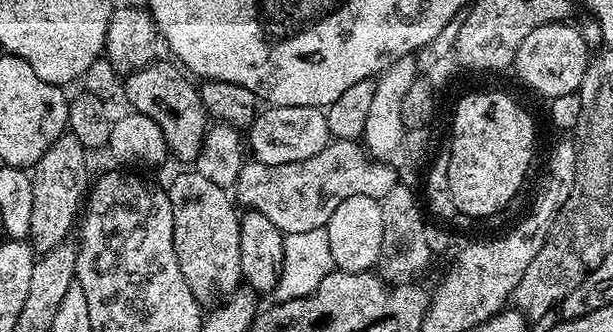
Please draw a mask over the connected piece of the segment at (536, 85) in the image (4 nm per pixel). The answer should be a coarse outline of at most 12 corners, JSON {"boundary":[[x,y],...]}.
{"boundary":[[569,21],[524,36],[513,69],[549,100],[581,91],[592,50]]}

